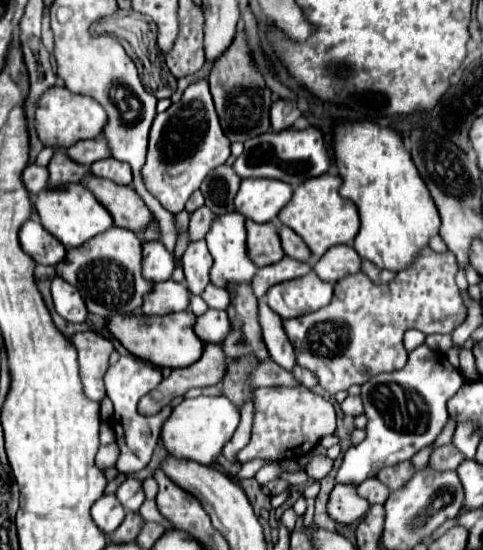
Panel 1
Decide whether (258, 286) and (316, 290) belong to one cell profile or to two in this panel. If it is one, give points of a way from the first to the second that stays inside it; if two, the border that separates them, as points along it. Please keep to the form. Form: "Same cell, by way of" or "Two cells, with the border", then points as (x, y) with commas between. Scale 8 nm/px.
Two cells, with the border (265, 299), (267, 290), (271, 289), (271, 286), (282, 284), (295, 278), (301, 278), (301, 276), (306, 276), (312, 271)

